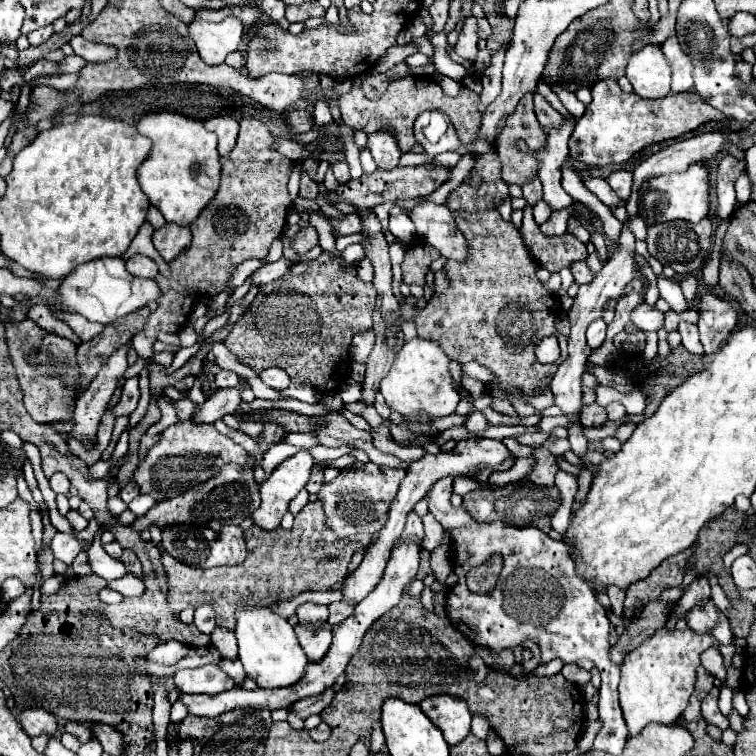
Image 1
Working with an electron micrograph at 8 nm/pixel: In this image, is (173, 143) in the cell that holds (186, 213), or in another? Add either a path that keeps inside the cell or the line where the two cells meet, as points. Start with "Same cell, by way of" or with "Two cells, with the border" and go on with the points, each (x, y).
Same cell, by way of (182, 201)

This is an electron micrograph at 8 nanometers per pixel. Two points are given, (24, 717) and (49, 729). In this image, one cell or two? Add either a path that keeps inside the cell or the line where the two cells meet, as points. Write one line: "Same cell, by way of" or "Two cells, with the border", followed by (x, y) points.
Same cell, by way of (39, 715)

